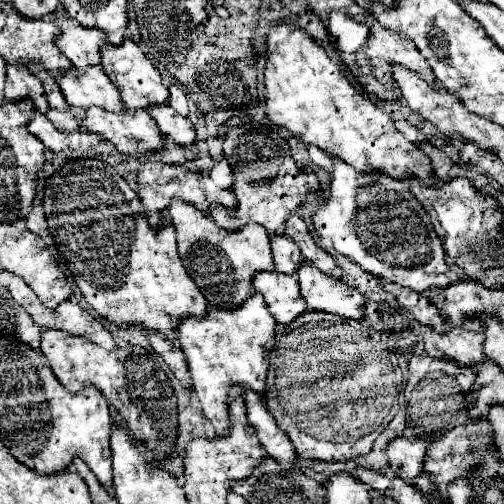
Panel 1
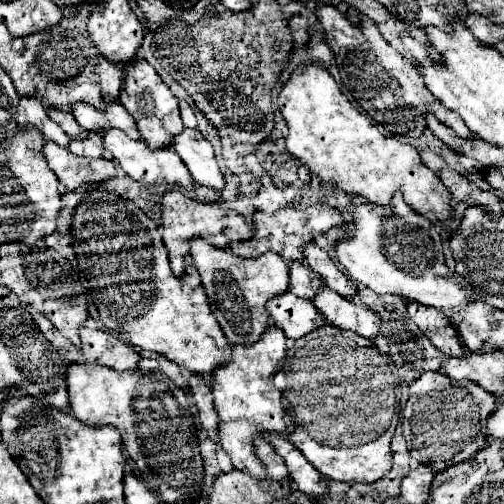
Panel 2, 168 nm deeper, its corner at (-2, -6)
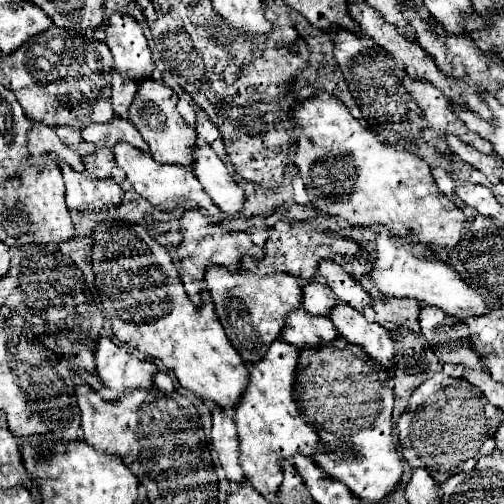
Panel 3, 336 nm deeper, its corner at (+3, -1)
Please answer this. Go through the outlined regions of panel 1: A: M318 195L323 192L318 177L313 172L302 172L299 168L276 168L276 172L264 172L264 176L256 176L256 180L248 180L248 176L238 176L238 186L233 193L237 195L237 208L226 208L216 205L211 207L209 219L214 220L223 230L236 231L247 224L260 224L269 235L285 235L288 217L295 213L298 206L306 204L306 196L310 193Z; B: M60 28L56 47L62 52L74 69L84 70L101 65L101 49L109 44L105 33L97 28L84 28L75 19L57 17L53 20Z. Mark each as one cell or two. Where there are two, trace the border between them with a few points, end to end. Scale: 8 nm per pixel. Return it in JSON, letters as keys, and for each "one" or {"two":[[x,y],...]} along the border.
{"A":"one","B":"one"}

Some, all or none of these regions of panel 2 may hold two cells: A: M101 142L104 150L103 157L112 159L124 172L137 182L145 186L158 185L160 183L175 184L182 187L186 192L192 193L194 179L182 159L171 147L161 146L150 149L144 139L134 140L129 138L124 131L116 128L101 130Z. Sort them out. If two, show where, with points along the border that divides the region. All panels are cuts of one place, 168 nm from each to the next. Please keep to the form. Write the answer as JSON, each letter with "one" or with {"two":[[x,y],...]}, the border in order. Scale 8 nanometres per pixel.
{"A":"one"}

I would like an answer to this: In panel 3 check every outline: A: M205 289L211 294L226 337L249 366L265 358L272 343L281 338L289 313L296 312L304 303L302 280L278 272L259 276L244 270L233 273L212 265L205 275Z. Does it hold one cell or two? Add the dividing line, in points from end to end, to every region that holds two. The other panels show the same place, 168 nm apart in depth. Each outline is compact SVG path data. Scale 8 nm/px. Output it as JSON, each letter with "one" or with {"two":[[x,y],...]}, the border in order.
{"A":"one"}

